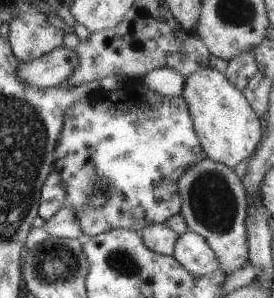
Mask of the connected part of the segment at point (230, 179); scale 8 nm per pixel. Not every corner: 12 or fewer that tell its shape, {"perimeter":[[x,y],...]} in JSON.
{"perimeter":[[203,157],[177,181],[188,230],[230,275],[248,265],[234,169]]}

